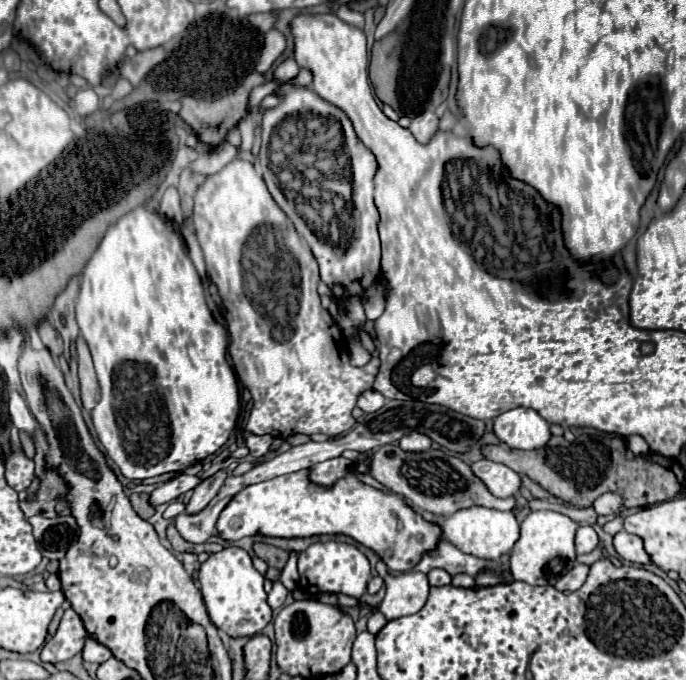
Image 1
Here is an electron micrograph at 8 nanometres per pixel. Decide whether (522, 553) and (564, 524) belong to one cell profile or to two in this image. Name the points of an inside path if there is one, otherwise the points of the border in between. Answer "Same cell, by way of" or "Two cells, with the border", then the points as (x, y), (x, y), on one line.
Same cell, by way of (537, 554)

